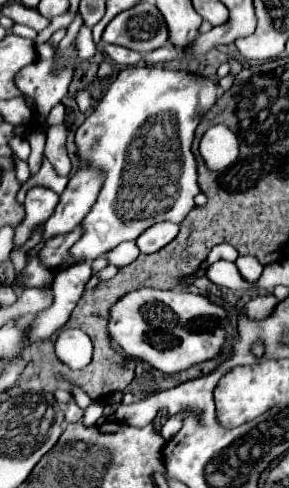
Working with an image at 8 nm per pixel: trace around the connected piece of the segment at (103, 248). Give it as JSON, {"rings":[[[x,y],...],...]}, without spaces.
{"rings":[[[130,66],[120,70],[108,92],[102,96],[94,112],[76,130],[78,156],[106,172],[104,188],[98,194],[94,208],[82,220],[84,236],[72,246],[72,258],[94,260],[120,242],[136,240],[146,228],[156,222],[180,222],[194,208],[194,196],[200,192],[196,182],[196,160],[190,150],[194,130],[218,100],[218,86],[196,72],[168,70],[162,66]]]}

